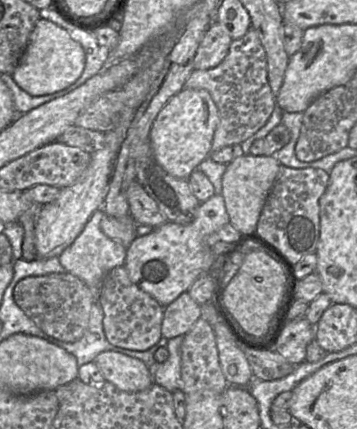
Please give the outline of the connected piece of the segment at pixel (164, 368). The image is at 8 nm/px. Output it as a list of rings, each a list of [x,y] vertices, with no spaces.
[[[184,335],[168,339],[166,347],[169,357],[157,365],[154,373],[154,383],[170,392],[181,389],[181,344]]]

